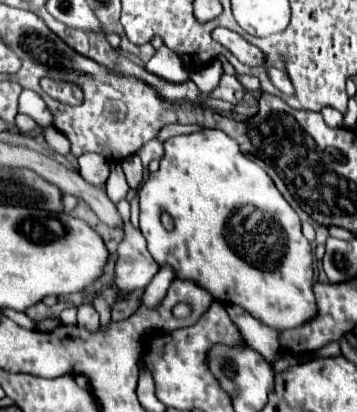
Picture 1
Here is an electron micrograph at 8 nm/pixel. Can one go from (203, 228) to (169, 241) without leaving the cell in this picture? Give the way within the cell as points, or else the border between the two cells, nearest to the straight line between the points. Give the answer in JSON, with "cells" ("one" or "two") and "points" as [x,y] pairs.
{"cells":"one","points":[[189,225]]}

